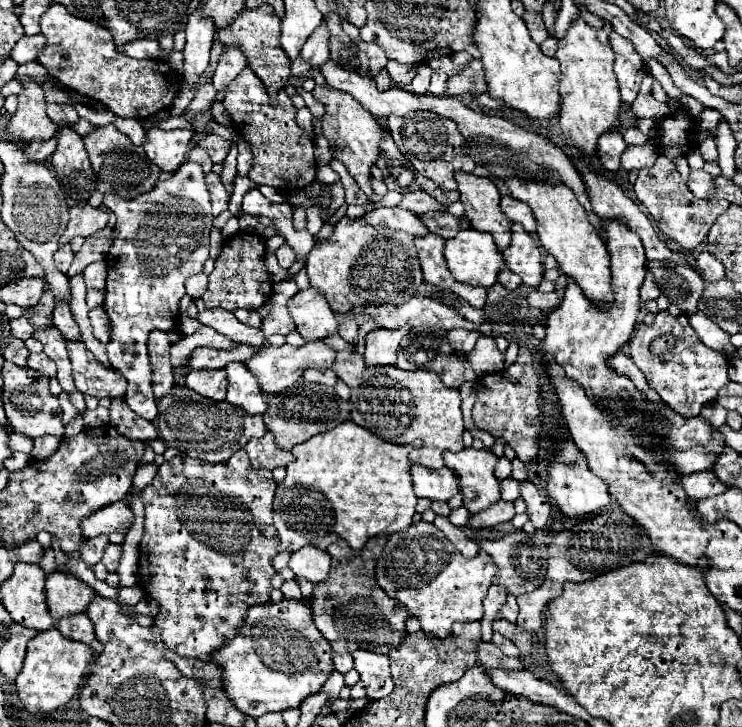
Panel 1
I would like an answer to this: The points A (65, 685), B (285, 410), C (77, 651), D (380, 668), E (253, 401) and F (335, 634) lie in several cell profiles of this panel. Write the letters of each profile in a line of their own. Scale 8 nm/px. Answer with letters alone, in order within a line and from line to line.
A C
B
D
E
F

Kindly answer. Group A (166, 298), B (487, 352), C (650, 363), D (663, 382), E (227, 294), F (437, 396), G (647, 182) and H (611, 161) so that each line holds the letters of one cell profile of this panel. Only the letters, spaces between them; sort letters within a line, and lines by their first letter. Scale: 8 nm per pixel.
A
B
C D
E
F
G
H

